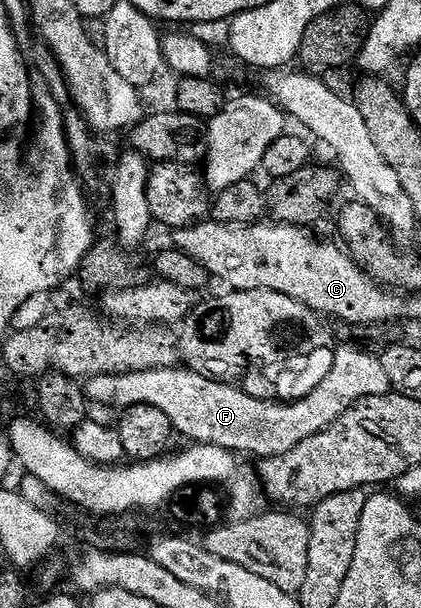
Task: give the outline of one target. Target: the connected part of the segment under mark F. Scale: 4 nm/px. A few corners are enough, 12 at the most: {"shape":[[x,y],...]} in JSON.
{"shape":[[338,347],[302,400],[272,404],[181,366],[91,376],[90,405],[155,406],[174,433],[256,458],[389,395],[380,359]]}

